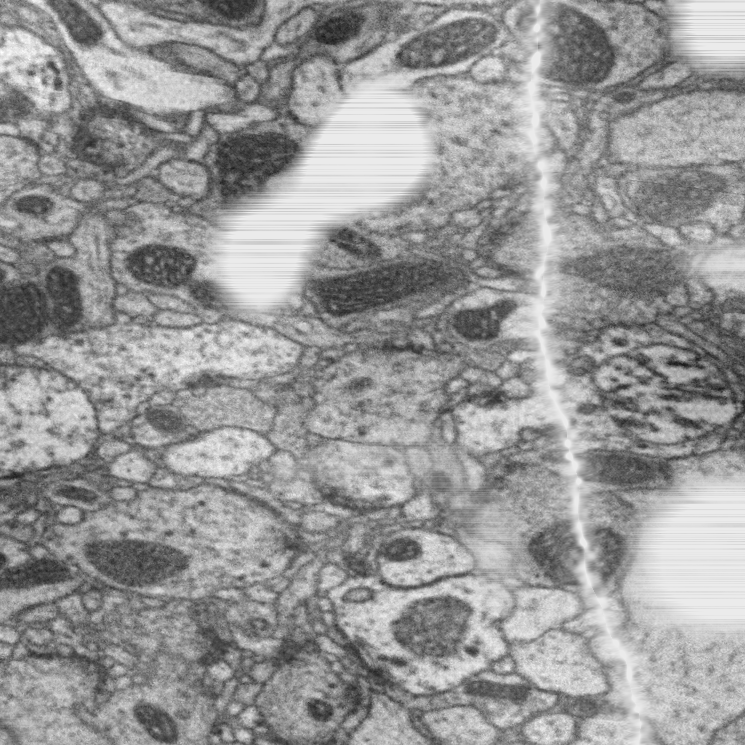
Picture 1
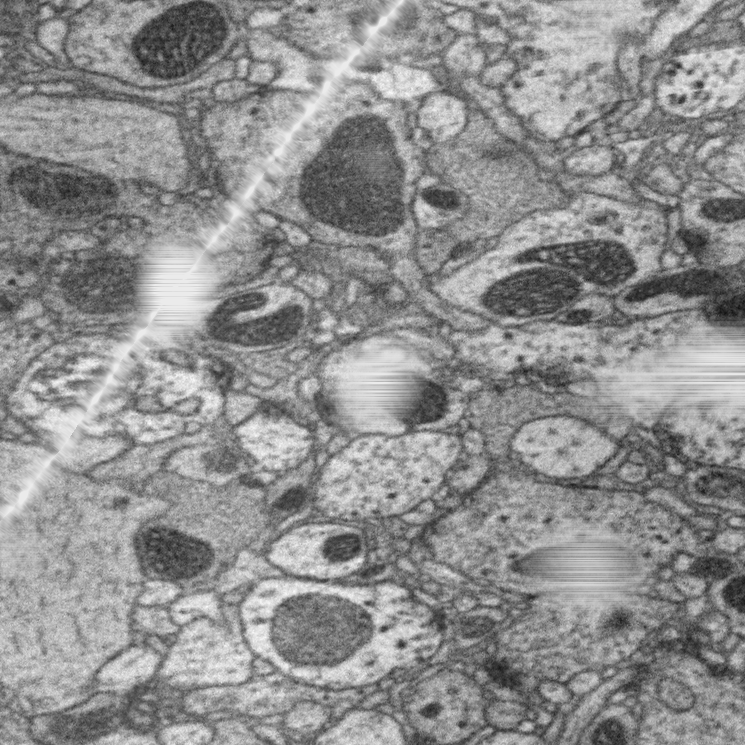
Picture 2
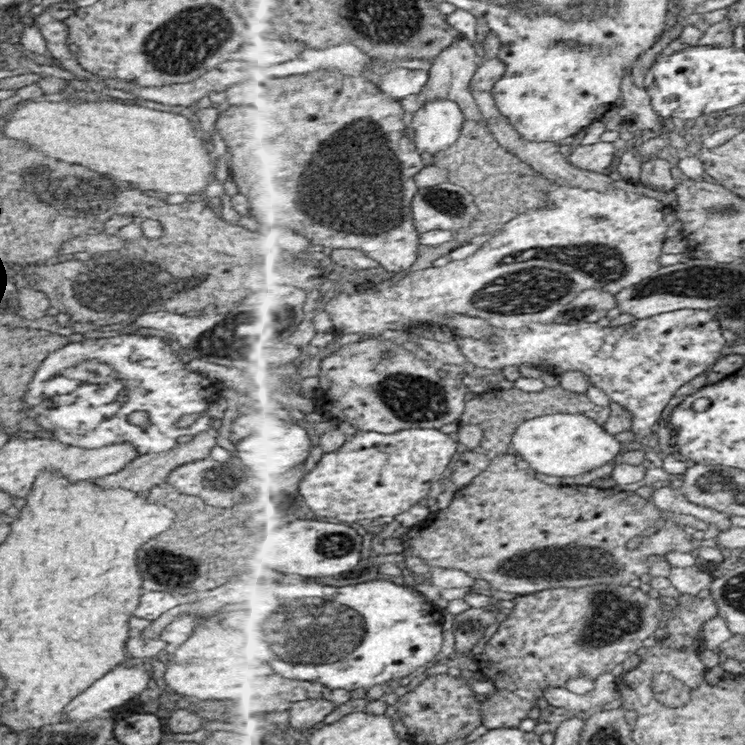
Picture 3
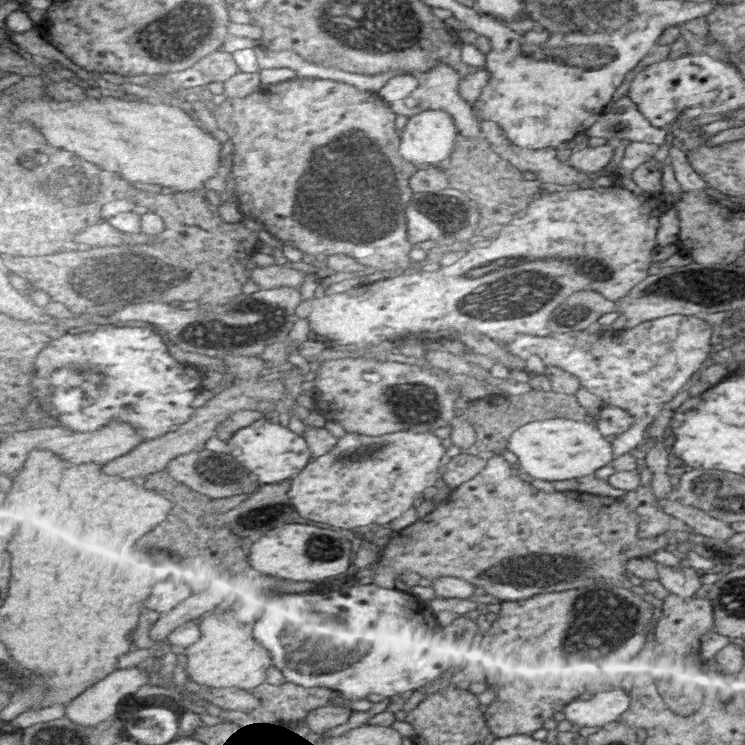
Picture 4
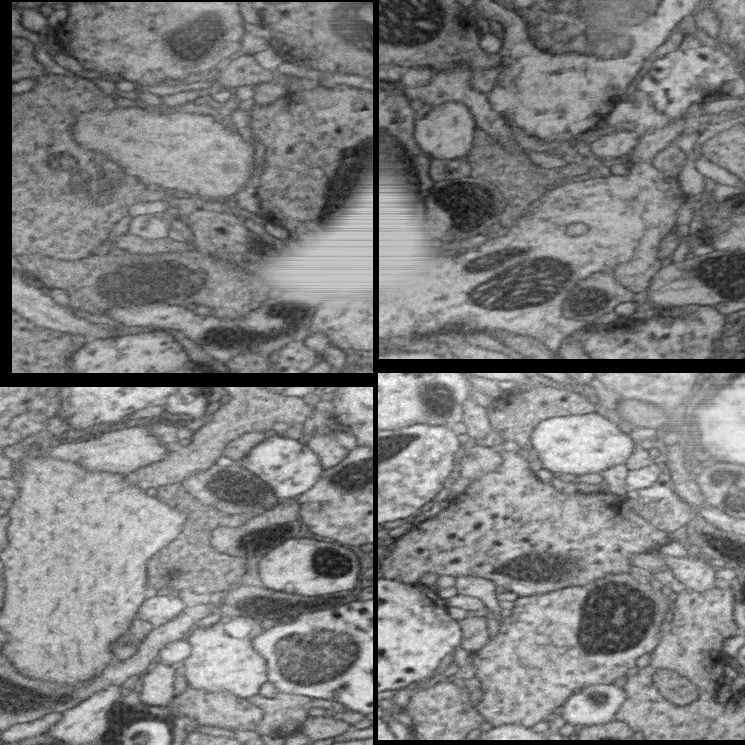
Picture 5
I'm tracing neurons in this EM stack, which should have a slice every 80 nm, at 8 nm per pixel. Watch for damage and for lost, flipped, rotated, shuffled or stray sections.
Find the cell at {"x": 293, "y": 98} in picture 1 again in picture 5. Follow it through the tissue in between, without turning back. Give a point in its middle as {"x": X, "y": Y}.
{"x": 447, "y": 132}

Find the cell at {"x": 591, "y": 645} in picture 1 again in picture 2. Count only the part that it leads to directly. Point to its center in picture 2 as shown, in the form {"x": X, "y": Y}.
{"x": 139, "y": 665}

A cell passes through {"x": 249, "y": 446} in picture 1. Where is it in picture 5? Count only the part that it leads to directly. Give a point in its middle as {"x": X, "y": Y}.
{"x": 587, "y": 443}

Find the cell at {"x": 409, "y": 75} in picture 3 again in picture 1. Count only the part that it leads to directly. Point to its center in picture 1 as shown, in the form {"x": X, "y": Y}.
{"x": 447, "y": 47}

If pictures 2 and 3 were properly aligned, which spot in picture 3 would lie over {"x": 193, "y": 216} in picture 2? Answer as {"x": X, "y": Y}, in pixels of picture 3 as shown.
{"x": 198, "y": 216}

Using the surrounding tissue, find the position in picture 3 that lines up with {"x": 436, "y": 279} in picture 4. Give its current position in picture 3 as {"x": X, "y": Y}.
{"x": 446, "y": 273}

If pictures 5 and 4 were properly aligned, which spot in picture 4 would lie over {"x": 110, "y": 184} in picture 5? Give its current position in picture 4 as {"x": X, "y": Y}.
{"x": 89, "y": 180}

